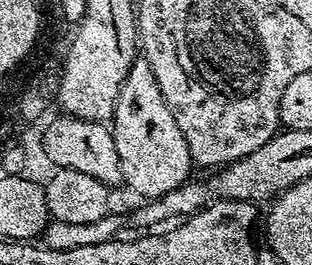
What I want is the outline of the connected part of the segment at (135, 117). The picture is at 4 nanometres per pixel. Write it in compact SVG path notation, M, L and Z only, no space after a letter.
M136 59L132 62L126 79L118 91L116 110L112 112L110 118L110 128L114 147L118 149L118 163L124 176L123 184L129 185L134 192L141 193L141 198L161 197L189 180L191 173L188 172L194 169L194 162L186 147L186 139L182 131L178 131L178 123L174 123L174 115L170 115L170 107L166 107L162 99L158 79L154 79L154 71L150 71L150 63L146 63L143 59Z

